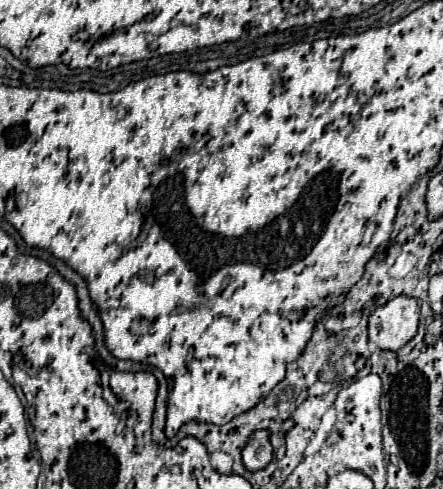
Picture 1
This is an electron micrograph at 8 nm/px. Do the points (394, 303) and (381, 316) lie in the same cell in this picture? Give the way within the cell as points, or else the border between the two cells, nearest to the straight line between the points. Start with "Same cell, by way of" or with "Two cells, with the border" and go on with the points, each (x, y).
Same cell, by way of (389, 310)

